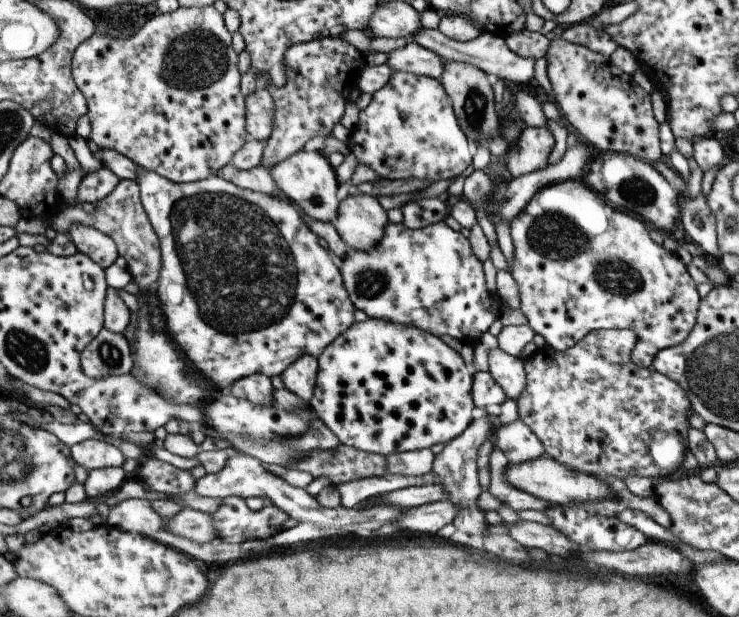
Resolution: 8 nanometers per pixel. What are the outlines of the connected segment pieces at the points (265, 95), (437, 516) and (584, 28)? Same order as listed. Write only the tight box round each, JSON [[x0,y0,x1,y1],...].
[[245,89,273,140],[398,501,458,535],[561,24,620,58]]

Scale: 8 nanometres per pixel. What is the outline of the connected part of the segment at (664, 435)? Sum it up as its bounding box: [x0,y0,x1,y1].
[515,329,694,481]

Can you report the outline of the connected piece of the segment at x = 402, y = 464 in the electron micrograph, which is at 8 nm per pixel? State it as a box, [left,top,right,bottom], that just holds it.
[386,448,434,476]

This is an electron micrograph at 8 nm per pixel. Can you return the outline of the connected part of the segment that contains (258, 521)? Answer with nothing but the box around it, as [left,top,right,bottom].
[212,496,289,544]

